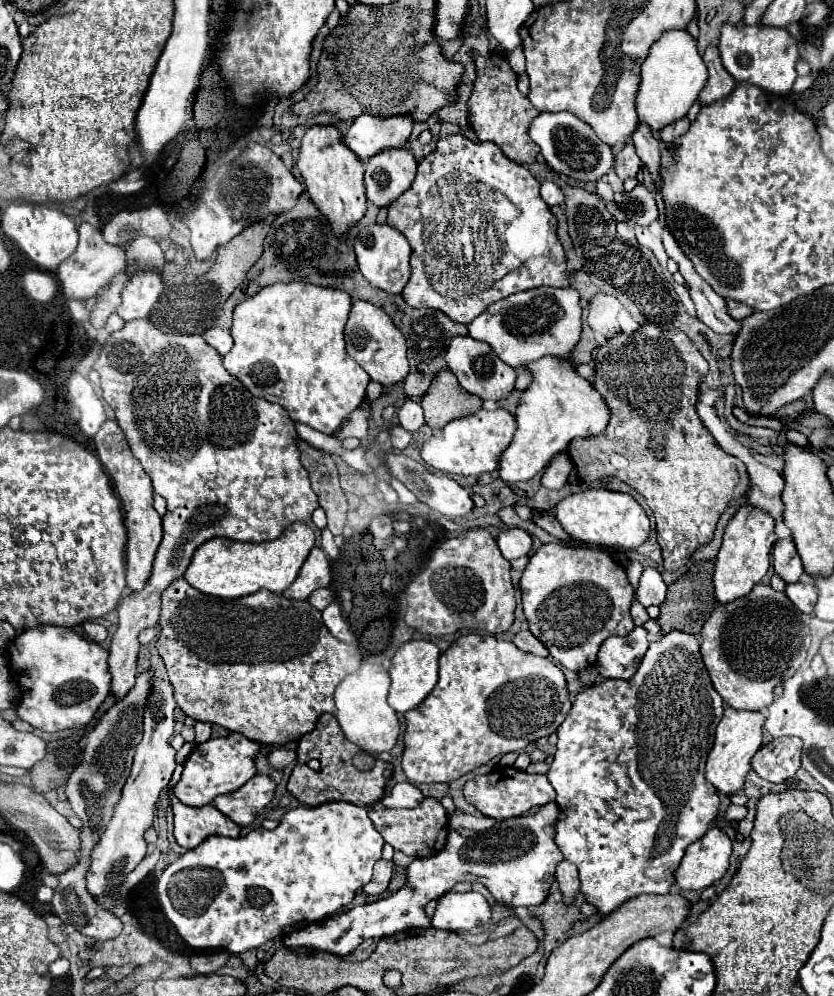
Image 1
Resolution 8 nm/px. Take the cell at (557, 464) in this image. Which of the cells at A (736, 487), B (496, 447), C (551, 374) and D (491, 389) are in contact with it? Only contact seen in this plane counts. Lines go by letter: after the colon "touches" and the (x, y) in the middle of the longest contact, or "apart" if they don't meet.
A: touches (570, 459)
B: apart
C: touches (552, 457)
D: apart

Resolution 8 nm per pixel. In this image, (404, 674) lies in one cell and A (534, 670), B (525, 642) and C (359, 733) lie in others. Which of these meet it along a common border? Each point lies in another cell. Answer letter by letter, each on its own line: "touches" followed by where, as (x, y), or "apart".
A: touches (432, 689)
B: apart
C: touches (387, 696)

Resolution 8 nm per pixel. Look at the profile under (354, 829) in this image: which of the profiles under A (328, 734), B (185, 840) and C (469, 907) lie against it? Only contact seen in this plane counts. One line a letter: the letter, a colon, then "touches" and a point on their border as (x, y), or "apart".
A: touches (336, 800)
B: touches (214, 835)
C: apart

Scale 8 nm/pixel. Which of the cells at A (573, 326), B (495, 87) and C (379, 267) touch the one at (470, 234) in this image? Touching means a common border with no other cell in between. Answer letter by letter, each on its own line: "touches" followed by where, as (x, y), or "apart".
A: touches (516, 293)
B: touches (503, 152)
C: touches (410, 253)

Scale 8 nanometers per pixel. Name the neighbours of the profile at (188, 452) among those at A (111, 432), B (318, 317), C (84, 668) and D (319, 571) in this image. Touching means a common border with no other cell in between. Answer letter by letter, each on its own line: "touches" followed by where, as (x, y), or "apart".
A: touches (135, 456)
B: touches (254, 395)
C: touches (109, 671)
D: apart

